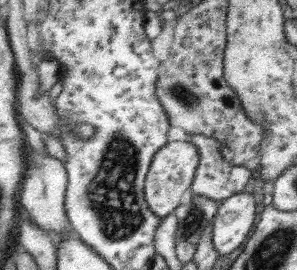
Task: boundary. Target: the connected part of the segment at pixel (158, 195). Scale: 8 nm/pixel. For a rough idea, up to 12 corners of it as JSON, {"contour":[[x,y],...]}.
{"contour":[[167,142],[146,177],[162,218],[182,205],[198,174],[199,148]]}

